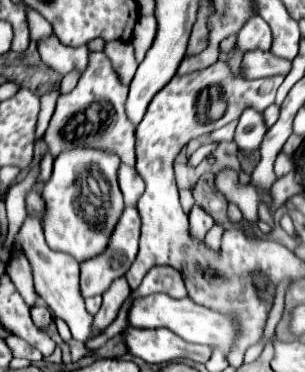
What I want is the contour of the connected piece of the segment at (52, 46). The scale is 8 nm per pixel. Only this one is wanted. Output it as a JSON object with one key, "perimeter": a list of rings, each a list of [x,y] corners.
{"perimeter":[[[56,35],[40,41],[38,51],[42,61],[62,77],[68,75],[70,71],[82,75],[88,69],[88,57],[90,57],[88,47],[66,47],[56,39]]]}

